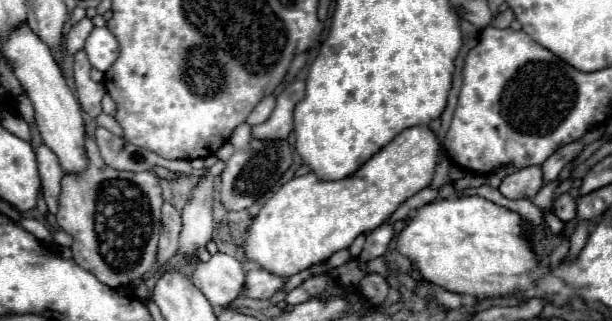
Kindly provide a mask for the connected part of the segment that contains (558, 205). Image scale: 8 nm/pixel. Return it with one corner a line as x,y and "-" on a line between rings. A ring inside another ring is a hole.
560,194
558,198
554,198
552,208
554,208
554,214
562,222
568,222
568,220
572,220
576,216
576,204
574,204
574,198
570,194

